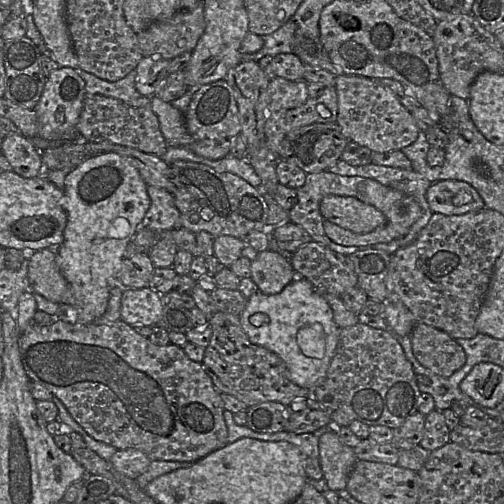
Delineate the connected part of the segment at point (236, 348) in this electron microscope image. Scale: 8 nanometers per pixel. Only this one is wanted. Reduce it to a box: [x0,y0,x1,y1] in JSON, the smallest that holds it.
[201,311,310,407]

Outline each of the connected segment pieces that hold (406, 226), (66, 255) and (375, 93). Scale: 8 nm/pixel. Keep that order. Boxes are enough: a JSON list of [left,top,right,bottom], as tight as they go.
[[288,171,422,256],[57,153,151,324],[335,75,420,152]]

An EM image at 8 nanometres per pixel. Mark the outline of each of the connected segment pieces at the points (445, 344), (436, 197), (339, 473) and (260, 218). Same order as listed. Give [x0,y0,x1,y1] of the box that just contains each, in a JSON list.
[[410,323,466,377],[426,180,485,215],[319,430,356,490],[169,160,268,241]]

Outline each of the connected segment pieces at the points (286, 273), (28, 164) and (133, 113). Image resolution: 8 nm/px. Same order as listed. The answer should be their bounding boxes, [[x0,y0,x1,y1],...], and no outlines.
[[251,250,297,295],[2,132,42,178],[75,94,168,158]]

